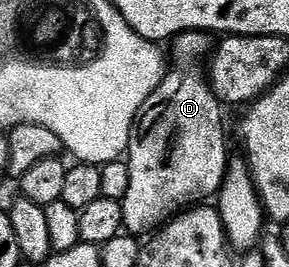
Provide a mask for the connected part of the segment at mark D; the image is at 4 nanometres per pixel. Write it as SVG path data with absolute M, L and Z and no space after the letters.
M200 29L179 33L173 38L173 45L174 61L182 69L174 69L171 73L169 70L163 76L160 87L156 87L156 91L152 91L152 95L148 95L148 99L142 104L142 111L133 133L130 134L128 195L121 202L124 211L122 223L125 232L130 235L153 234L175 215L199 203L209 202L222 188L222 181L226 177L228 152L226 153L226 129L222 126L224 106L210 90L209 80L194 70L202 60L203 64L211 56L211 34Z

